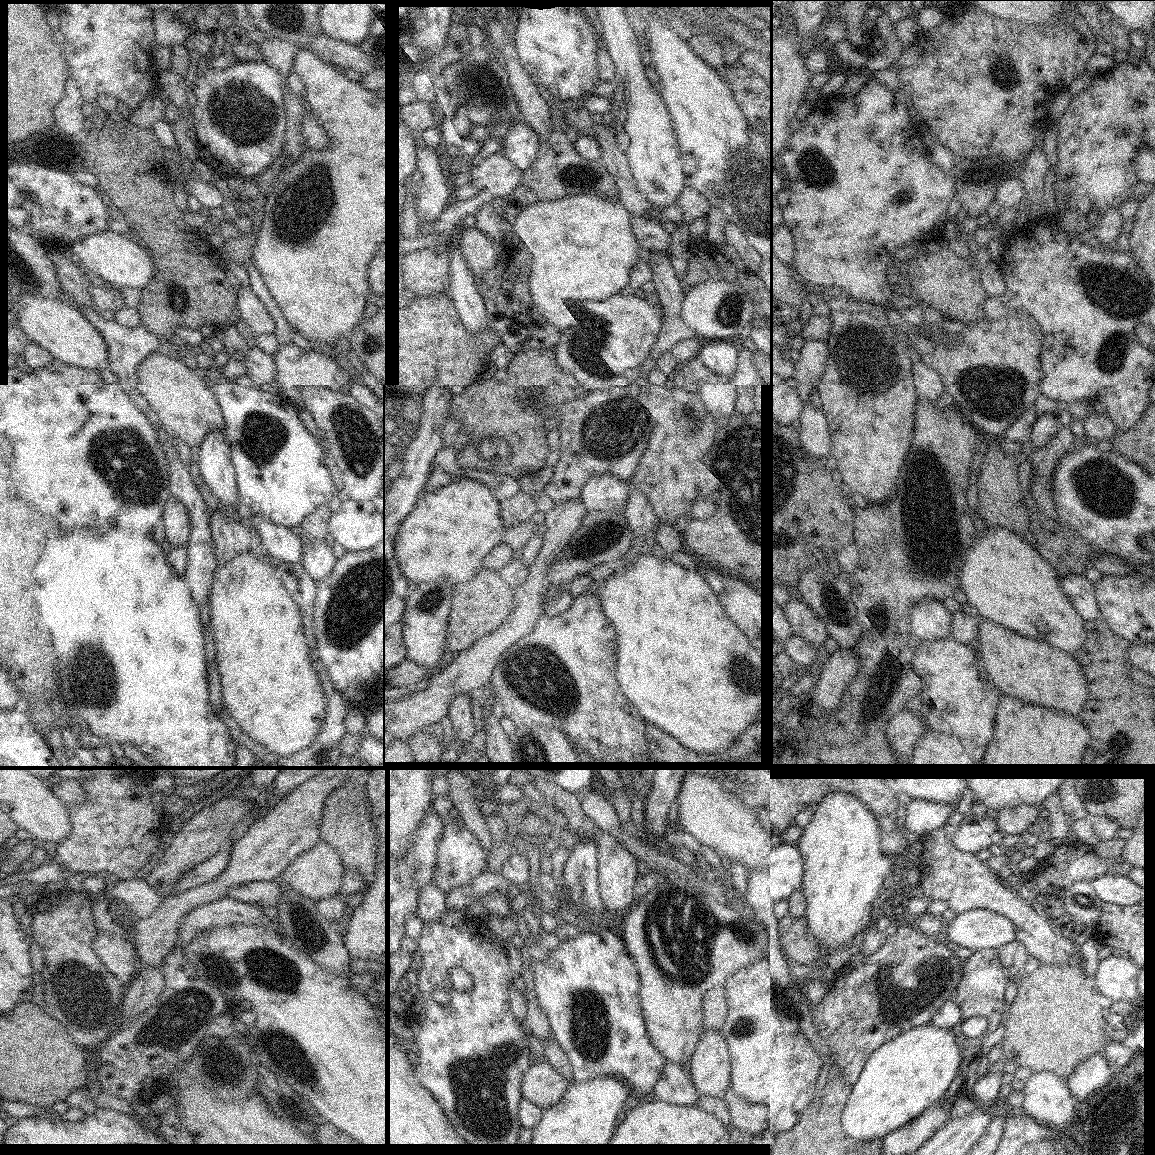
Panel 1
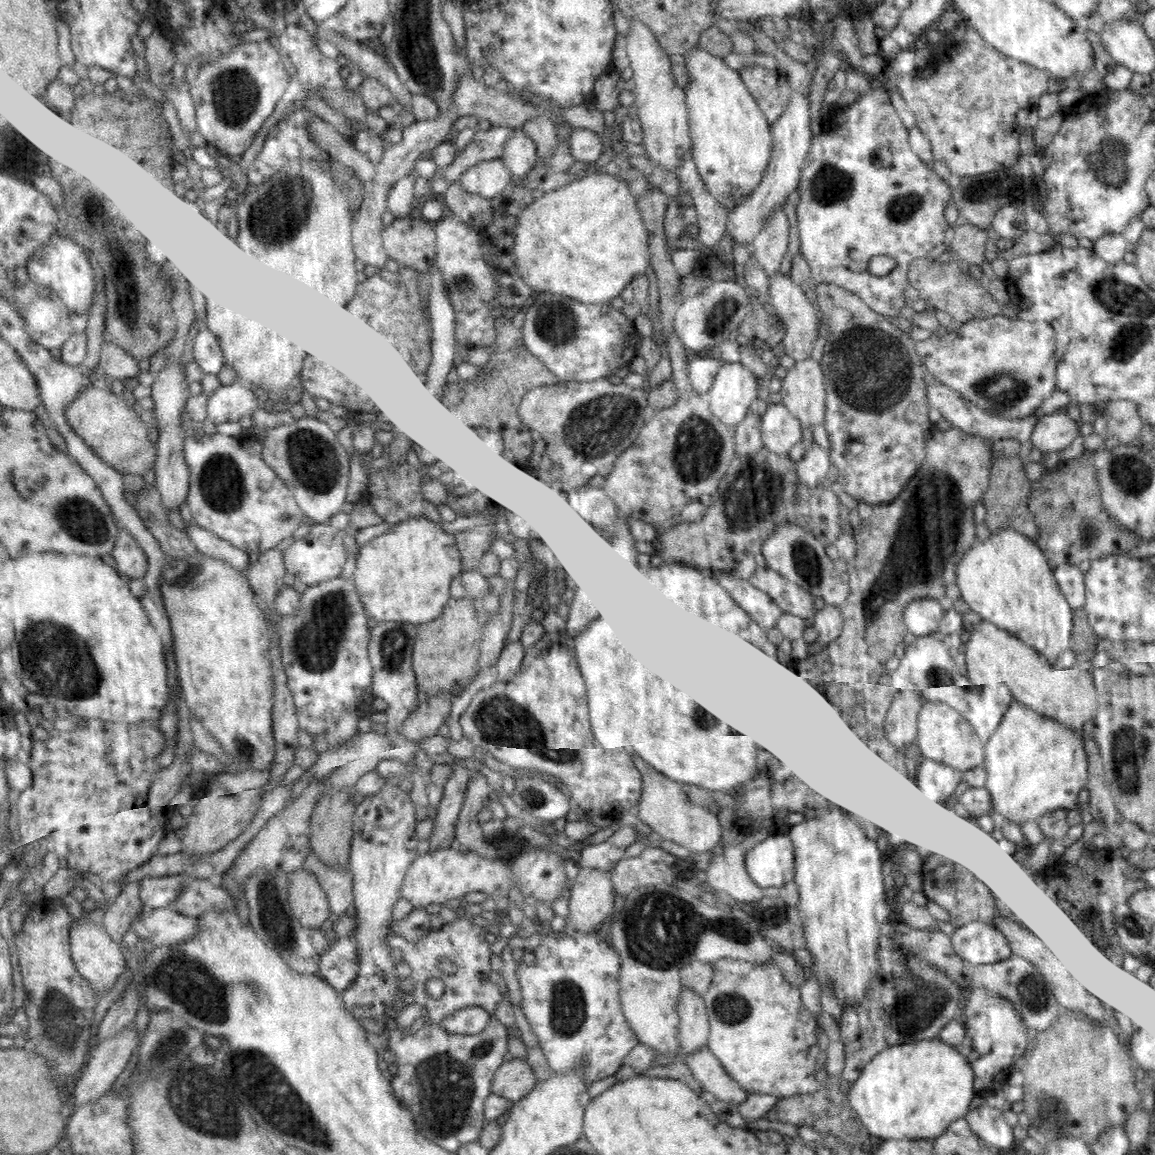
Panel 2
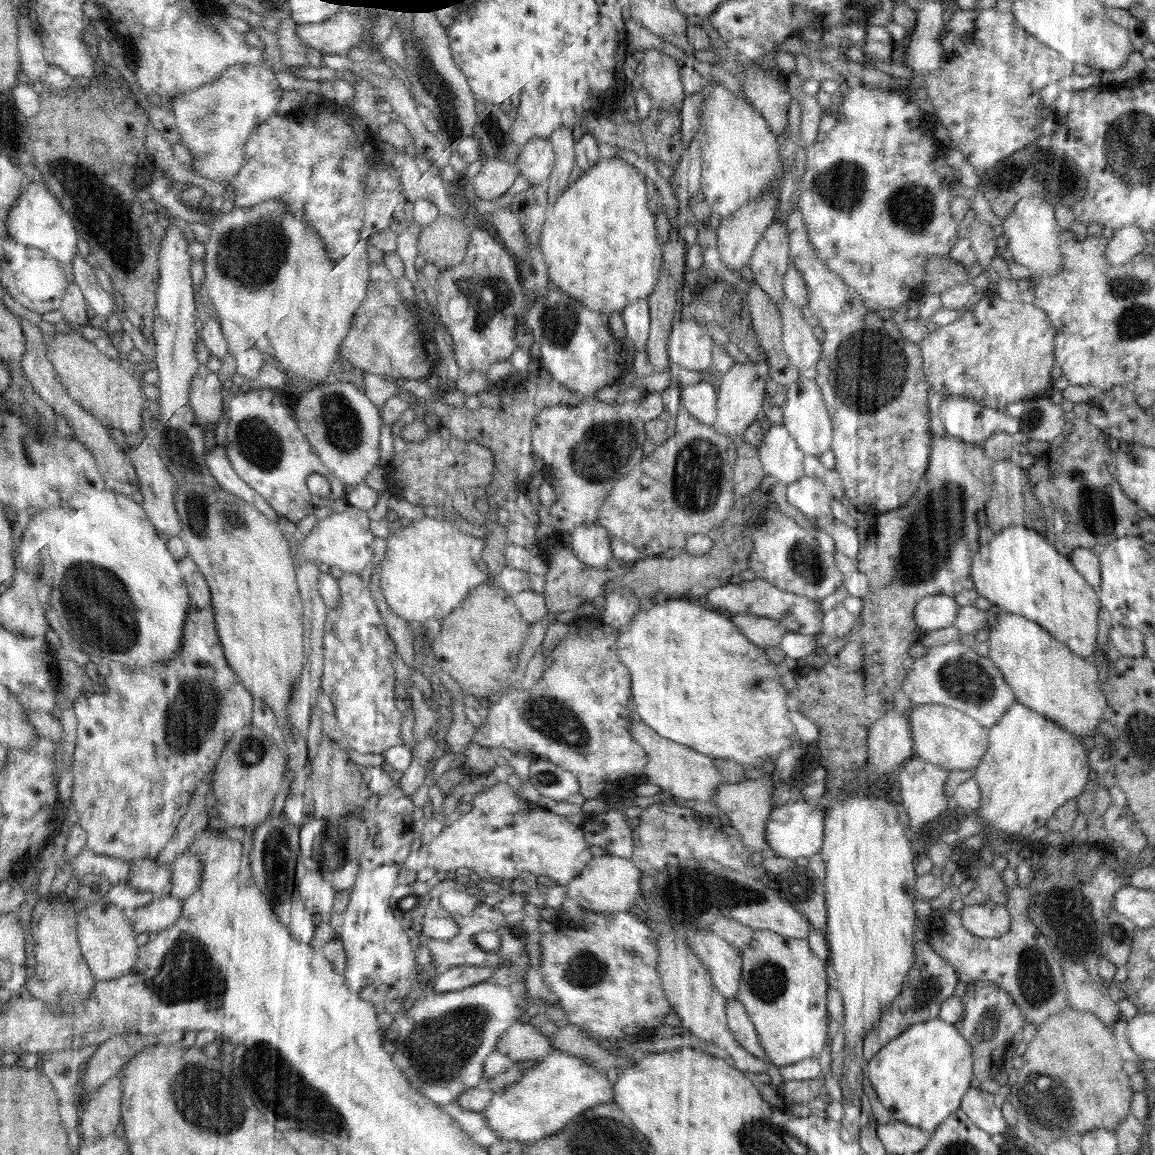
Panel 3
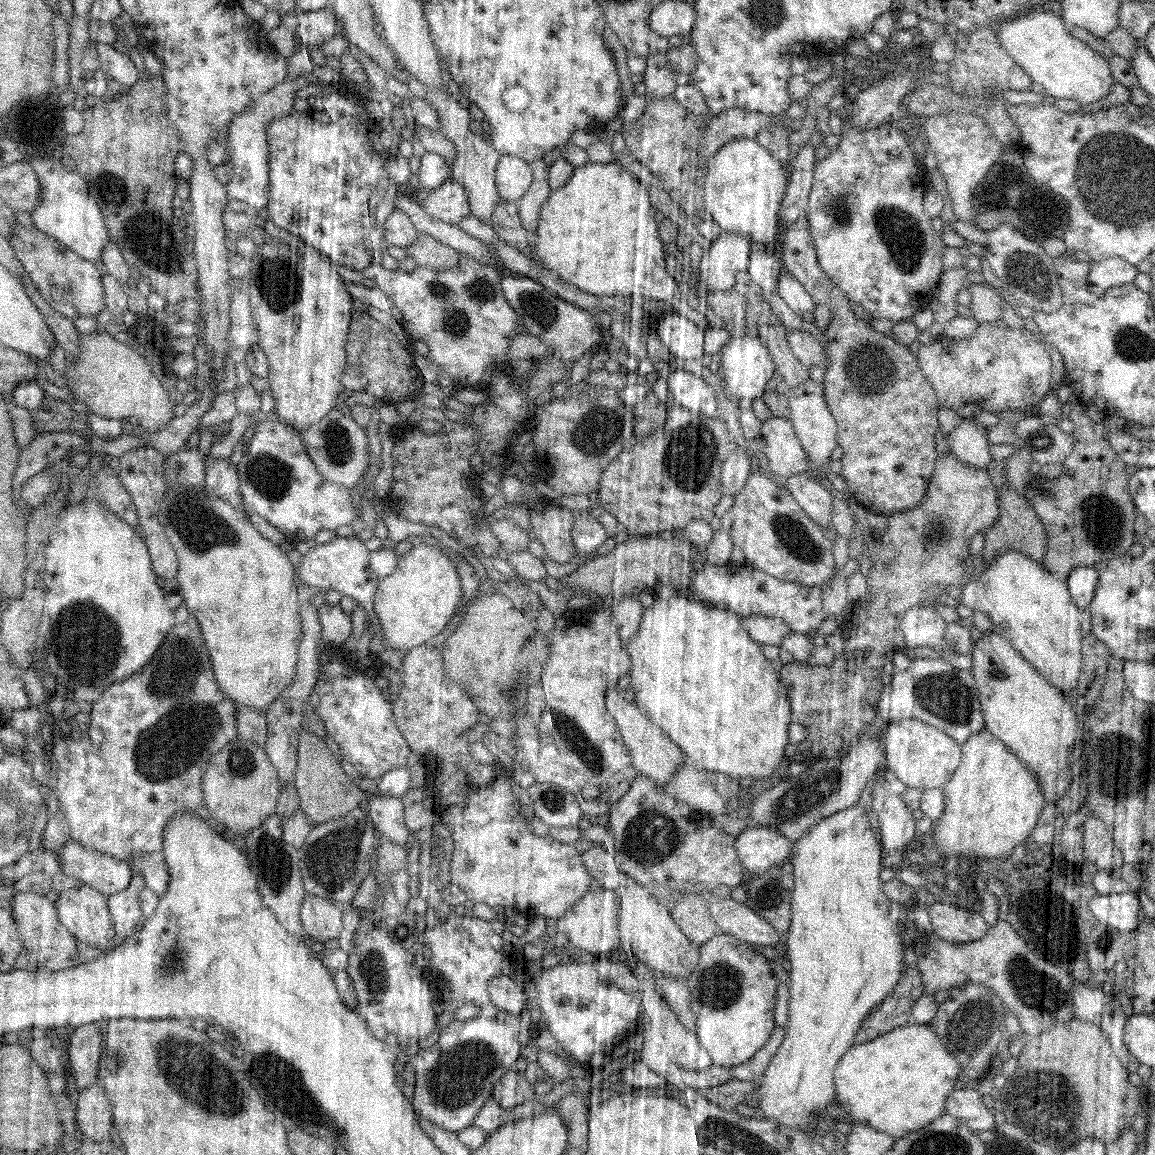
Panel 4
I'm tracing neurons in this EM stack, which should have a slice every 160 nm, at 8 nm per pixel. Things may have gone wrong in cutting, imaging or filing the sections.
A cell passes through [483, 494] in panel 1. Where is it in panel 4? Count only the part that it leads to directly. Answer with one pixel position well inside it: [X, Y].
[412, 604]

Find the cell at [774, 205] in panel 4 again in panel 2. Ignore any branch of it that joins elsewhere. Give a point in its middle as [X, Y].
[731, 143]

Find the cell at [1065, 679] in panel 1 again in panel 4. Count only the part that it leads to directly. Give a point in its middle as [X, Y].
[1036, 723]

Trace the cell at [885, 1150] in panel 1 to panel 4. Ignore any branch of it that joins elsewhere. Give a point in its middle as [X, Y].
[864, 1144]

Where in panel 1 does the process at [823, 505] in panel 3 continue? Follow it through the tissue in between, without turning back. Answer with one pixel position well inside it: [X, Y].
[813, 434]

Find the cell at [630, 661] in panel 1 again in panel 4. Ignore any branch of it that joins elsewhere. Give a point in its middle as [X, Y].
[695, 673]

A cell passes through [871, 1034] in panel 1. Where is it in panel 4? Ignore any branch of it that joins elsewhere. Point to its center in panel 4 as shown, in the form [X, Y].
[895, 1011]

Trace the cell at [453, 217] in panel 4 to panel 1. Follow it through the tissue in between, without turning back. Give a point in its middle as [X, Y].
[496, 177]

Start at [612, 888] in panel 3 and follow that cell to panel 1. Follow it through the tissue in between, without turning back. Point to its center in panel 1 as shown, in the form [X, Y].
[617, 868]

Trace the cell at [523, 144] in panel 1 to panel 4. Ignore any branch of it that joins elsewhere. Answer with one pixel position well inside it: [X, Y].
[514, 178]

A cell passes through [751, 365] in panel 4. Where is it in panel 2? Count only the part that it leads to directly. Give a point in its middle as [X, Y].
[734, 390]

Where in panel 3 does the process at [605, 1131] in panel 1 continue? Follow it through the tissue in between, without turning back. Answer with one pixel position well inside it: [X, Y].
[527, 1112]

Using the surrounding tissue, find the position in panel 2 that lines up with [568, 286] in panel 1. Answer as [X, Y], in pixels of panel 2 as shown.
[560, 286]

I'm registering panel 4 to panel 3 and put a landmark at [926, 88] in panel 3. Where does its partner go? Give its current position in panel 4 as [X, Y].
[906, 108]

